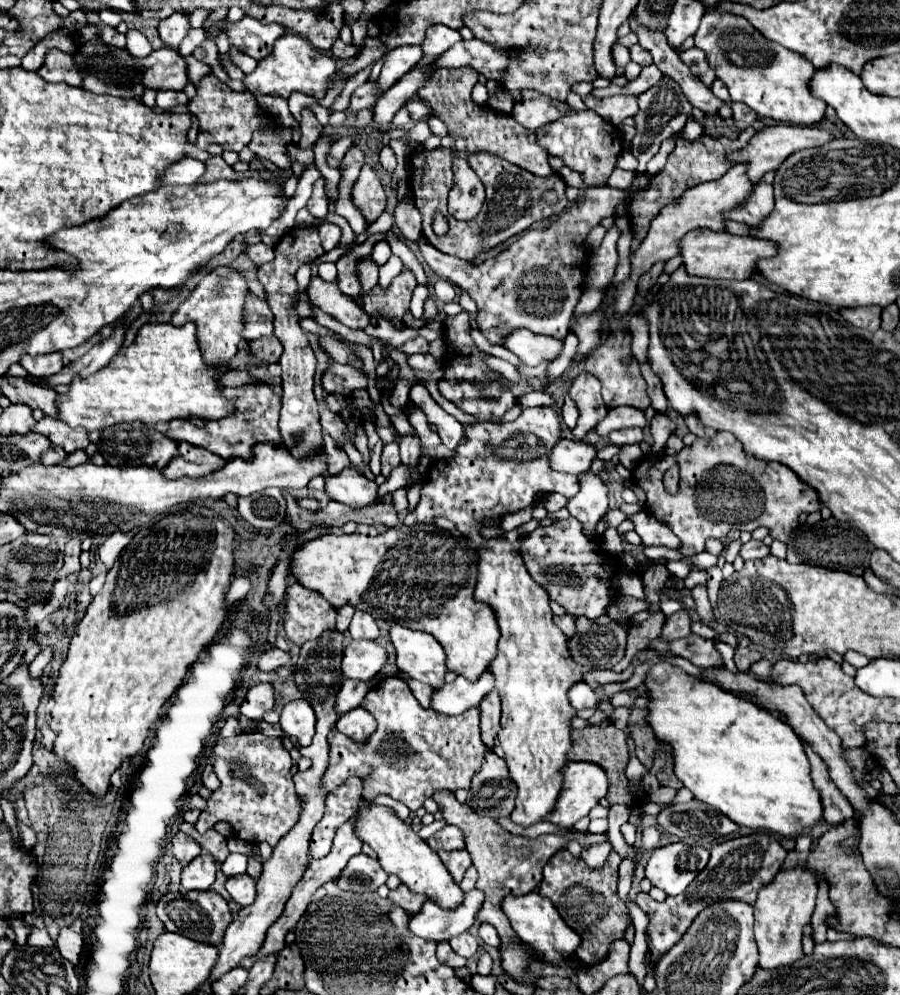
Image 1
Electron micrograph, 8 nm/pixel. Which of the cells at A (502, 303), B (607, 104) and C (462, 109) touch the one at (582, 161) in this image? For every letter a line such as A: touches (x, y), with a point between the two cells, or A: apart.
A: touches (595, 185)
B: touches (601, 116)
C: touches (540, 145)

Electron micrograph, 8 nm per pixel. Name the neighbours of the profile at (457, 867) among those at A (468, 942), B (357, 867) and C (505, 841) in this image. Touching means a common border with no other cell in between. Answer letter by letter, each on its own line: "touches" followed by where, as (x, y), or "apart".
A: apart
B: apart
C: touches (470, 856)

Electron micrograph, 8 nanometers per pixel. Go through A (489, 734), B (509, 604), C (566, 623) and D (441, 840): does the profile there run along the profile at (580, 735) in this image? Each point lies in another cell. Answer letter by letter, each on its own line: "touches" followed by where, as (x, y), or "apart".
A: apart
B: touches (571, 745)
C: apart
D: apart

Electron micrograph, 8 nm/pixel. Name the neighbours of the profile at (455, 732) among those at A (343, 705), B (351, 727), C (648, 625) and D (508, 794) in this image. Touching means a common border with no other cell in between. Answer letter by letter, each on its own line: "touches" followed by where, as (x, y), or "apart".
A: touches (366, 693)
B: touches (372, 733)
C: apart
D: touches (478, 769)

